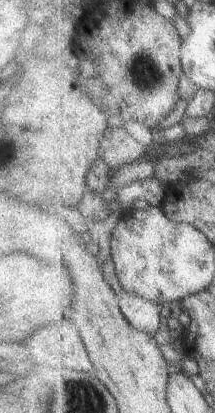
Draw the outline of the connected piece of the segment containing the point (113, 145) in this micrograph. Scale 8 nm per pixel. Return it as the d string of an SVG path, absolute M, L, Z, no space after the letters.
M128 125L109 127L108 134L101 143L100 158L106 166L116 171L143 159L147 155L147 147L143 141L133 138Z

